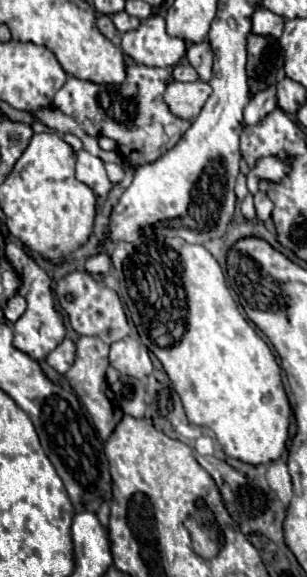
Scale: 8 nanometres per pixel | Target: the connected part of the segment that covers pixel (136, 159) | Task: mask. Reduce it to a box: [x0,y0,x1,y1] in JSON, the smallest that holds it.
[52,63,192,239]

